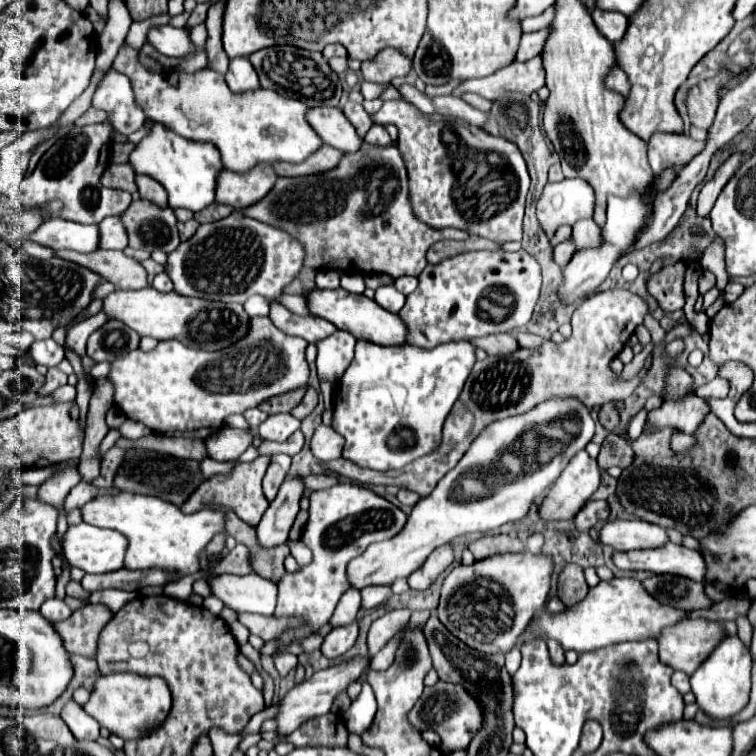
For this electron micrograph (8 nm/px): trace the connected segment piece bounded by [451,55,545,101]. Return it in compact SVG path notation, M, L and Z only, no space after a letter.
M541 55L519 63L513 61L509 67L499 69L497 73L483 77L483 79L469 79L463 81L453 89L453 97L461 97L465 93L477 93L485 99L499 99L505 93L521 93L521 95L533 95L537 89L543 87L545 73L541 65Z

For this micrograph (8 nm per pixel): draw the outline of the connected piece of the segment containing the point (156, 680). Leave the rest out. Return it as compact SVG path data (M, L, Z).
M133 673L101 675L95 683L89 703L83 709L93 719L97 719L101 727L109 729L125 741L131 741L149 735L149 729L157 727L167 717L171 709L171 693L161 677L141 677Z

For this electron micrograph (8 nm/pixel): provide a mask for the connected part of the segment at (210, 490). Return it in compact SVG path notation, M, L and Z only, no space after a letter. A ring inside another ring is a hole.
M257 457L255 461L249 463L241 463L229 477L217 475L211 477L207 481L203 481L187 499L187 503L183 503L181 511L183 513L195 513L201 511L205 507L215 507L215 509L231 509L239 515L239 519L245 519L245 523L259 523L263 513L269 507L269 501L263 495L261 489L261 481L265 477L265 471L269 467L269 457Z

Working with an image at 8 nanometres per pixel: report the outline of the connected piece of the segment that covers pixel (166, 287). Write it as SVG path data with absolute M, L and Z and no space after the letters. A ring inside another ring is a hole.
M159 273L159 275L155 275L155 279L153 279L153 287L155 287L157 291L161 291L161 293L169 293L169 291L173 291L173 283L171 283L171 279L167 277L167 273Z

